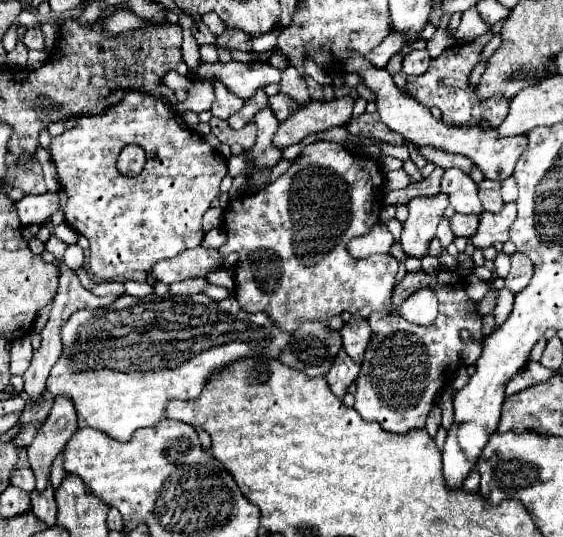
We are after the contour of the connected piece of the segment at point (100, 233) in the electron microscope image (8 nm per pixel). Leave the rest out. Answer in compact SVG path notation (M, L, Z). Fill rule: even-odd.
M130 93L102 117L80 119L76 127L52 139L50 155L58 169L58 183L68 193L66 223L90 241L90 271L102 281L136 269L150 271L156 261L200 245L204 237L202 215L220 195L220 181L228 175L226 161L196 131L180 129L178 115L148 93ZM128 143L136 143L146 151L144 173L138 177L124 177L116 169L116 159Z

